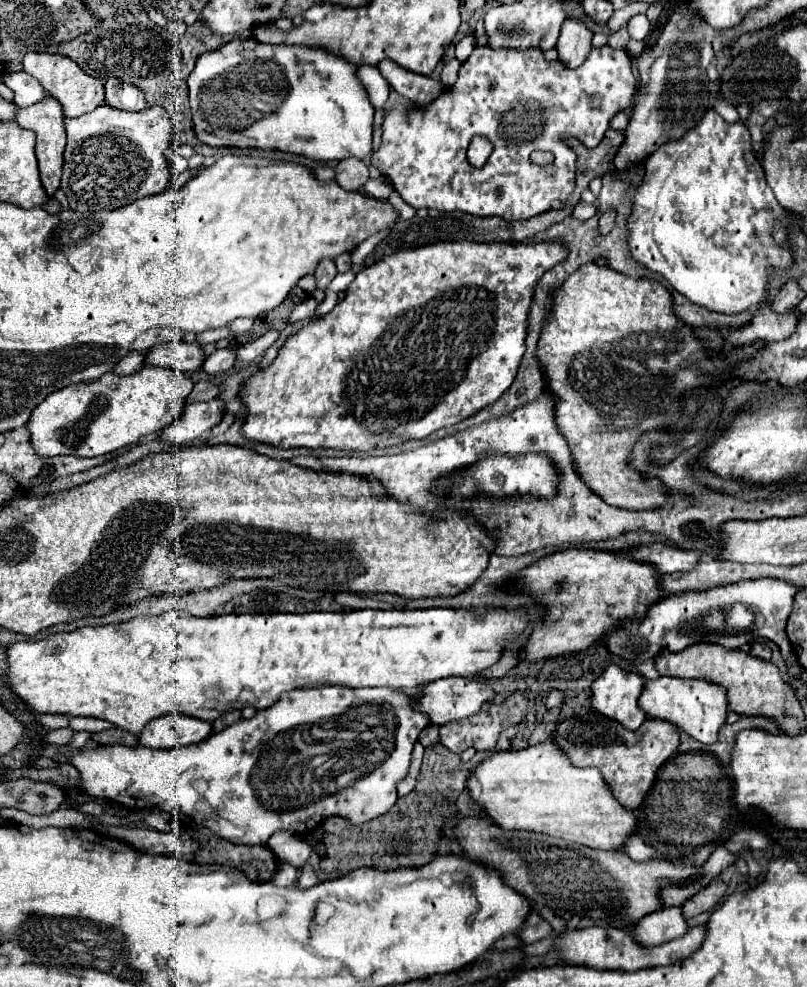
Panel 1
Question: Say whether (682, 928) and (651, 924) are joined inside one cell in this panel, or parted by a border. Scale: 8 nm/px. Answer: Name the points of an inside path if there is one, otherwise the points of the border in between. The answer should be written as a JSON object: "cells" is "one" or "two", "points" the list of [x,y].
{"cells":"one","points":[[668,922]]}

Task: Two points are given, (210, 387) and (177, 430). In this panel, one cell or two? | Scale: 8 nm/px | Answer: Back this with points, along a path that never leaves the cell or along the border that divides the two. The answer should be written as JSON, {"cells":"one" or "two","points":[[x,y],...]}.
{"cells":"two","points":[[186,403],[196,404],[216,399]]}

